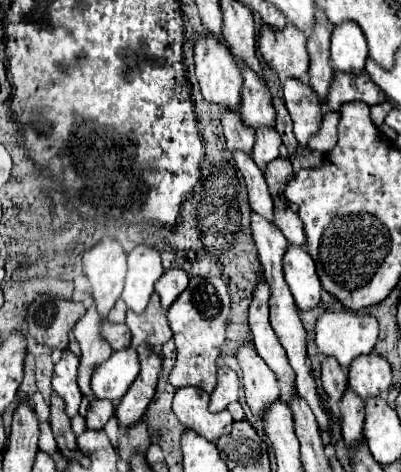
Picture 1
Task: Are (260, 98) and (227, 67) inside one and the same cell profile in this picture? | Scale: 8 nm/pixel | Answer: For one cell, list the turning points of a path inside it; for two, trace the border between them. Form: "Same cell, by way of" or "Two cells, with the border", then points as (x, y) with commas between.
Two cells, with the border (237, 110), (238, 107), (240, 107), (241, 103), (241, 88), (243, 85), (241, 63)

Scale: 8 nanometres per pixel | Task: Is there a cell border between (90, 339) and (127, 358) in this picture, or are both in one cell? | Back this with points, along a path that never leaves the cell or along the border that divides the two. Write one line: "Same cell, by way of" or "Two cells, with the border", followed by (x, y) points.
Two cells, with the border (92, 394), (90, 381), (93, 372), (95, 371), (95, 368), (99, 366), (99, 364), (106, 362), (111, 357), (111, 354), (114, 351)

